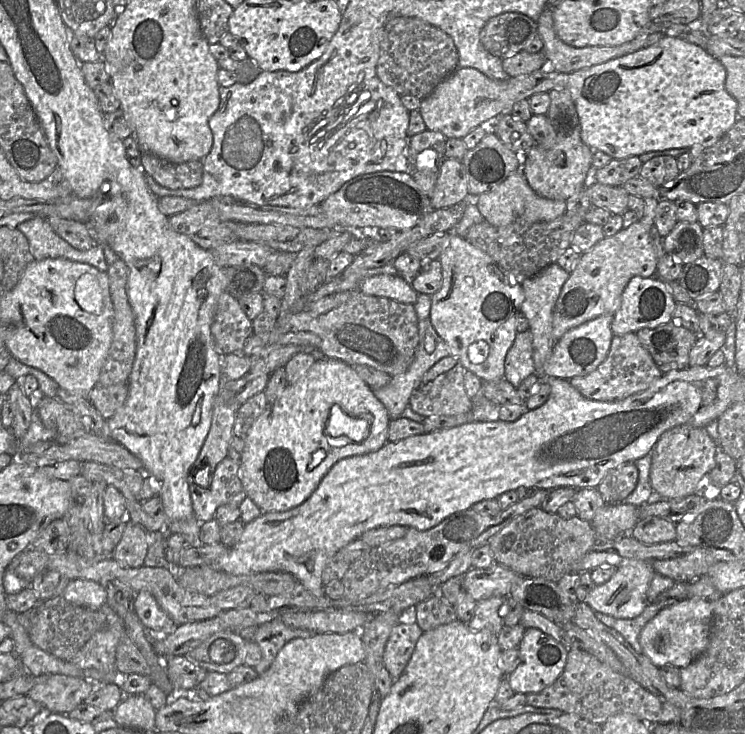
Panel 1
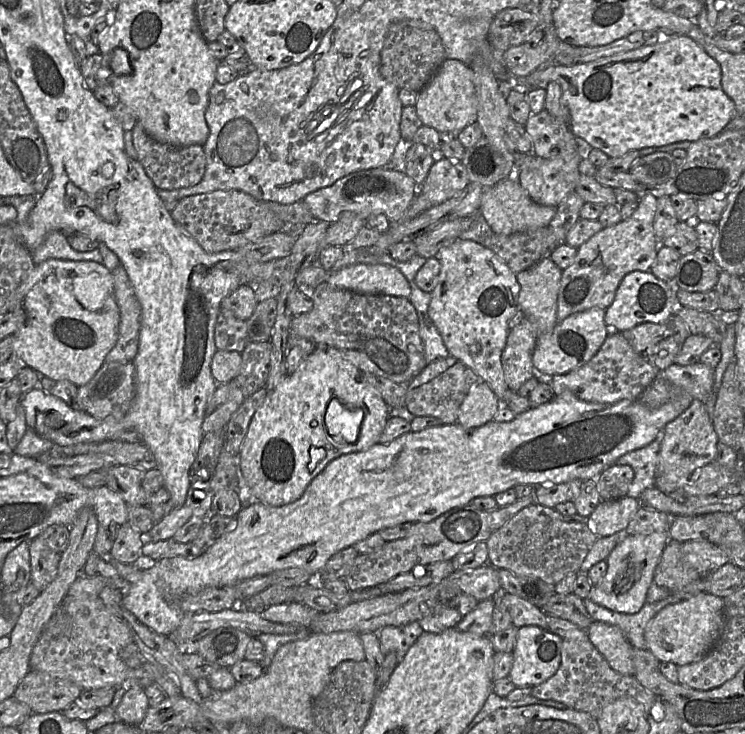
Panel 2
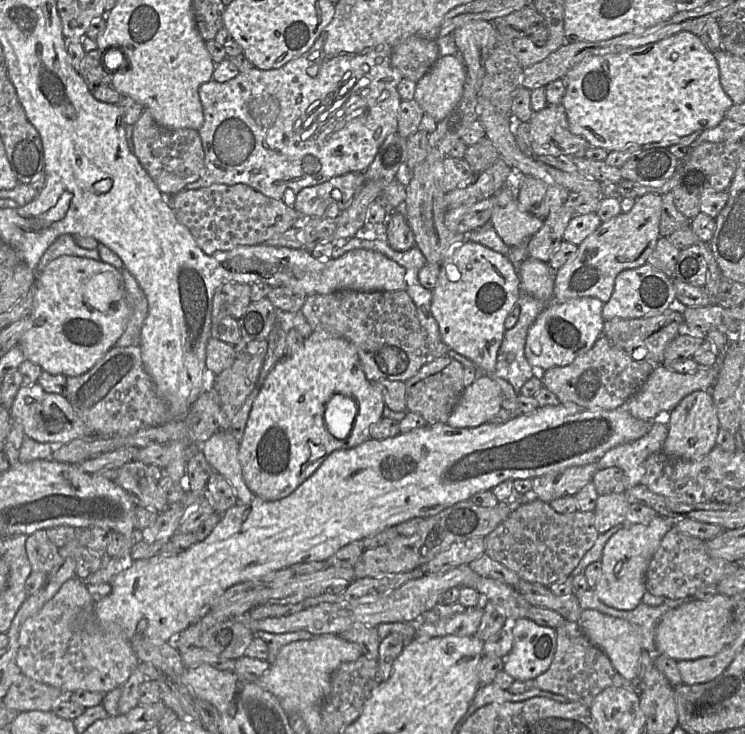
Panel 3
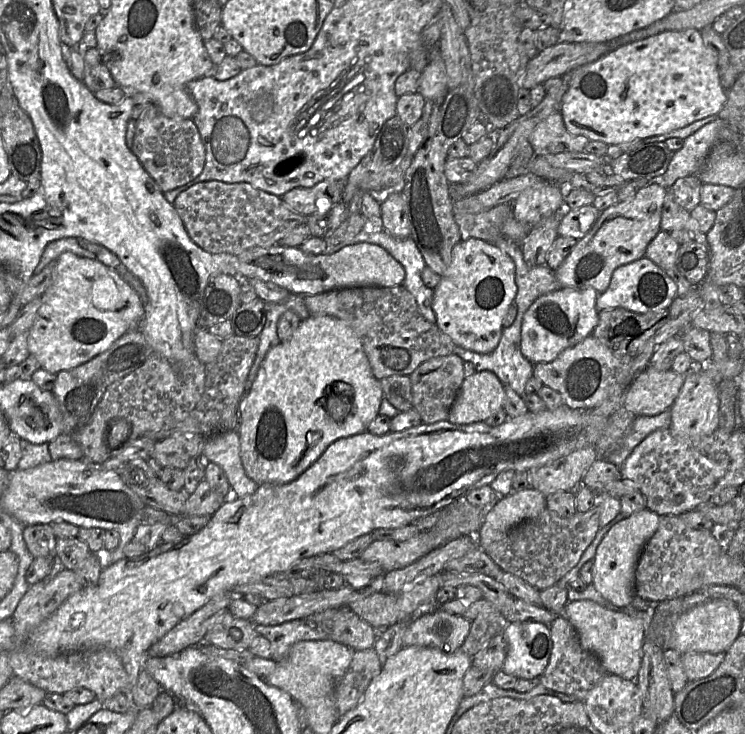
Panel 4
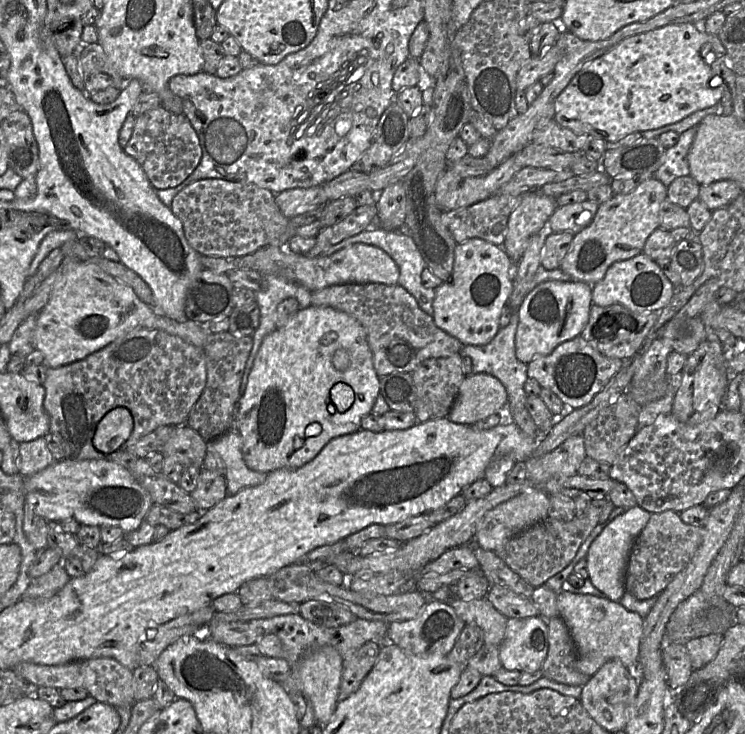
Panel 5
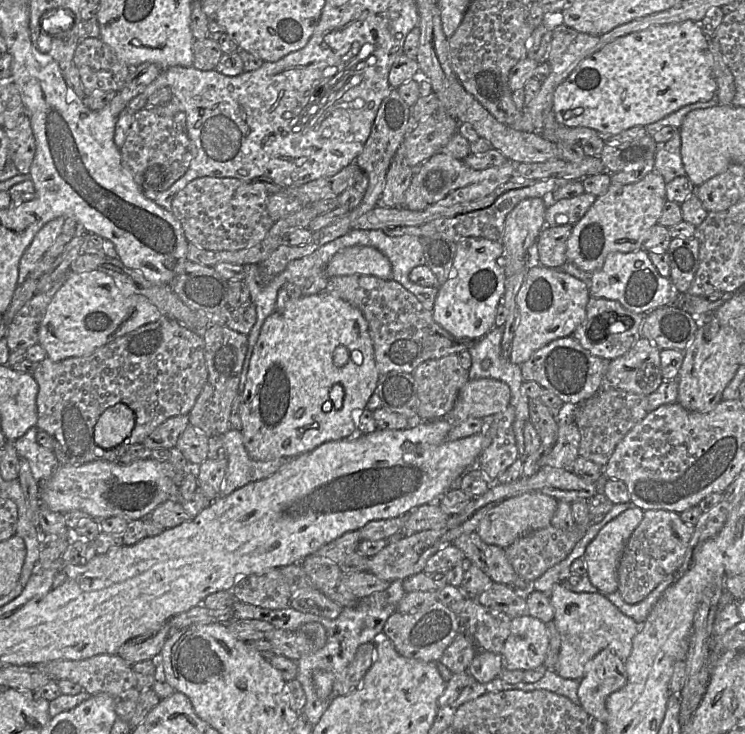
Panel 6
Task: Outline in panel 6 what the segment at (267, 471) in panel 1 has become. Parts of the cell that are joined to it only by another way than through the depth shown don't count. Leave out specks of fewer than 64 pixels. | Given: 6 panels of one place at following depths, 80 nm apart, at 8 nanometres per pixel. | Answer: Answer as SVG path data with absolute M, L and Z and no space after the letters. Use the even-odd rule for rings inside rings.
M327 292L307 296L302 295L297 299L288 301L283 311L275 310L265 319L250 358L245 388L239 406L241 433L249 457L256 461L269 461L281 457L293 458L307 453L323 443L355 436L358 431L354 422L354 411L366 408L368 400L375 393L379 376L380 374L376 368L374 347L369 334L368 323L358 308L342 298ZM335 384L340 384L344 389L343 405L340 409L333 407L329 396L330 390Z

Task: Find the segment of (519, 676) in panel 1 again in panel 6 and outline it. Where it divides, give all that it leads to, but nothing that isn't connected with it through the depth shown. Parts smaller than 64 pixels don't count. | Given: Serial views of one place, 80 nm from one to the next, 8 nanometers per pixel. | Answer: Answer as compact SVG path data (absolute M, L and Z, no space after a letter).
M525 614L511 619L510 635L504 643L502 657L504 668L509 670L529 671L544 666L549 647L547 624Z

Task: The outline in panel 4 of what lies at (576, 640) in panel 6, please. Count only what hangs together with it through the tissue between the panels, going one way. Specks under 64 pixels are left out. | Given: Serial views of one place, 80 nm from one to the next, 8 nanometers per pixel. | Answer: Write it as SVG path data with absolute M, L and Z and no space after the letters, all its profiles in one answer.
M590 600L569 601L563 616L575 628L581 646L595 654L607 673L618 675L625 680L636 681L641 661L645 628L637 618L620 611L613 611Z

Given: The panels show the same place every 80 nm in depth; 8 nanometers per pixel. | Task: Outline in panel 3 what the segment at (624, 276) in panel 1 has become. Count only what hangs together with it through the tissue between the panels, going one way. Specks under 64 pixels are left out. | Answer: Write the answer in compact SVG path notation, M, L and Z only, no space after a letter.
M645 194L635 199L635 204L627 213L601 225L586 237L574 256L555 271L553 301L563 303L580 297L594 297L606 303L613 293L616 276L623 270L637 268L647 262L655 249L659 234L662 196Z

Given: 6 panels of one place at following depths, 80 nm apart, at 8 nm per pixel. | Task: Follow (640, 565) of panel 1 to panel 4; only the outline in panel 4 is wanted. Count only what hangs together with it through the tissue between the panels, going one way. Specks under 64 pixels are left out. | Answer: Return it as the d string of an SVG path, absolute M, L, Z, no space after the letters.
M648 509L636 512L613 525L597 547L593 558L594 588L616 607L631 607L635 596L635 570L639 556L659 526L660 516Z

